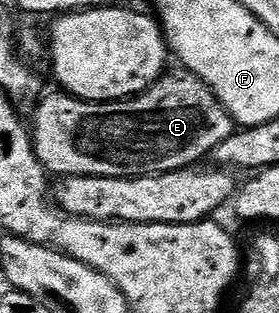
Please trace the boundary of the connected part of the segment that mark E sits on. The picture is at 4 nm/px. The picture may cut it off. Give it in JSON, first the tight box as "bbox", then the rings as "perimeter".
{"bbox":[29,69,237,179],"perimeter":[[[186,69],[178,70],[168,70],[148,91],[114,103],[87,103],[66,93],[44,94],[33,112],[35,124],[29,127],[39,164],[52,176],[59,175],[55,177],[92,175],[136,179],[138,175],[181,171],[198,164],[195,162],[206,155],[208,158],[221,141],[235,134],[237,124],[221,101],[217,101],[217,97],[196,75]]]}

